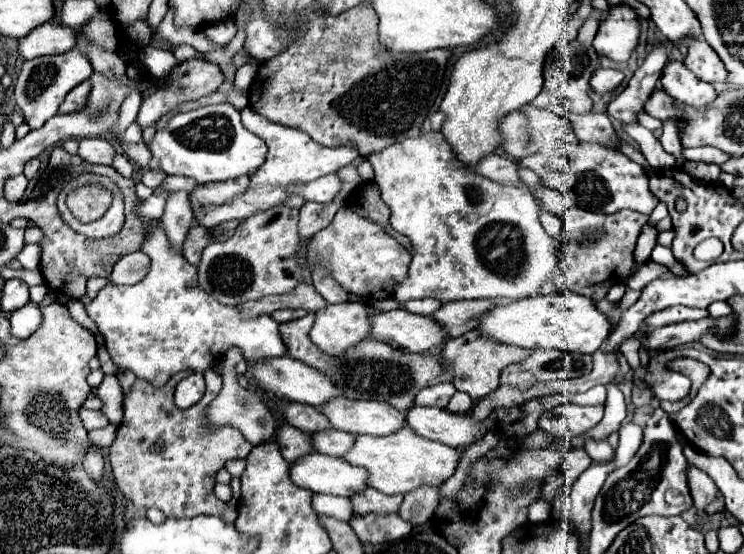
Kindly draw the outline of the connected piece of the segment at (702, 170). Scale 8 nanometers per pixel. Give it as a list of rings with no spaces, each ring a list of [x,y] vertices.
[[[696,162],[689,165],[688,171],[697,179],[716,182],[721,169],[714,163]]]

